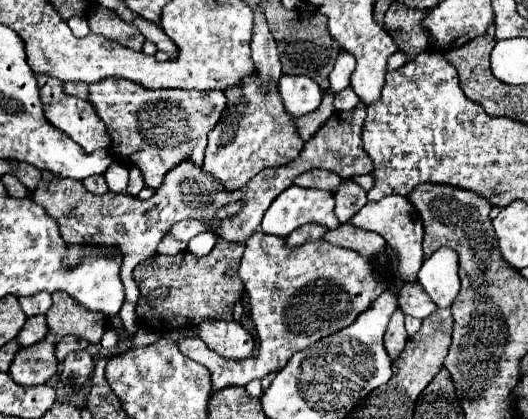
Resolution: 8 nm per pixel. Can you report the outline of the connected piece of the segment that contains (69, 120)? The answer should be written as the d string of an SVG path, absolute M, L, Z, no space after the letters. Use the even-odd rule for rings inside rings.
M38 76L38 88L40 88L40 102L42 102L42 108L44 108L44 114L54 128L62 130L76 144L80 144L86 152L94 152L100 146L108 146L110 136L104 128L104 122L96 116L94 108L90 106L90 102L76 98L76 96L68 96L62 90L62 84L52 76Z

